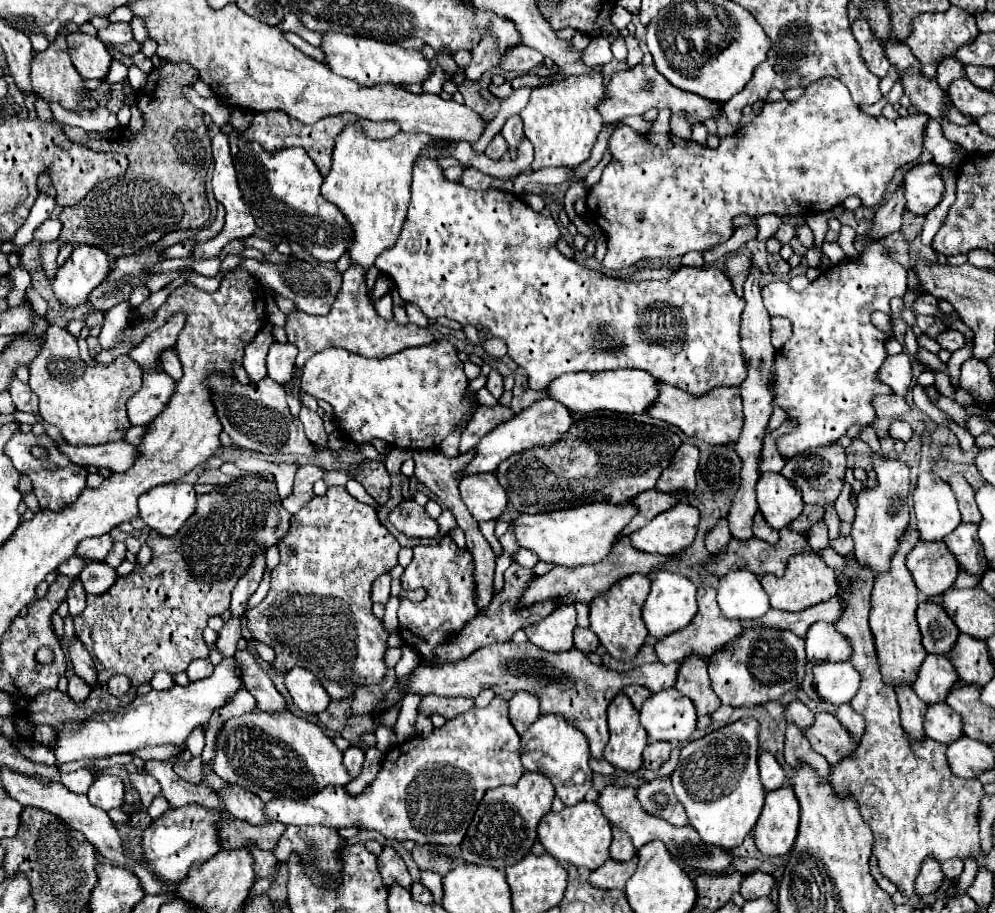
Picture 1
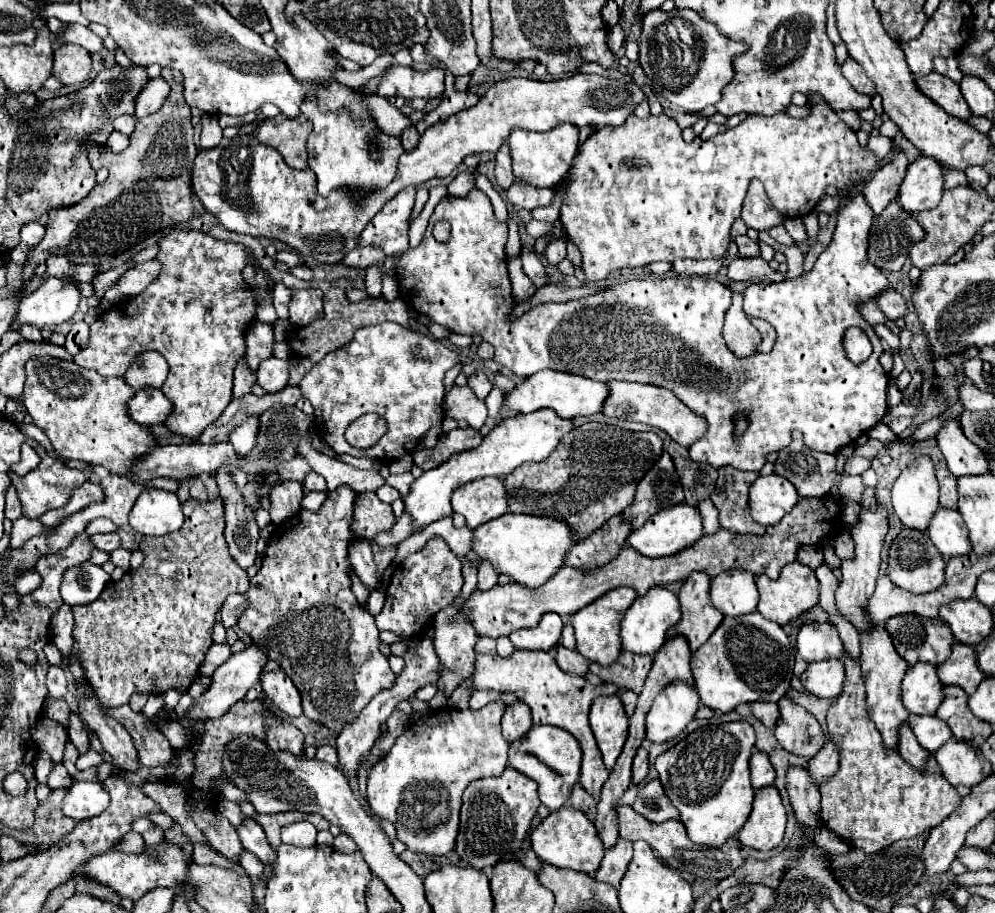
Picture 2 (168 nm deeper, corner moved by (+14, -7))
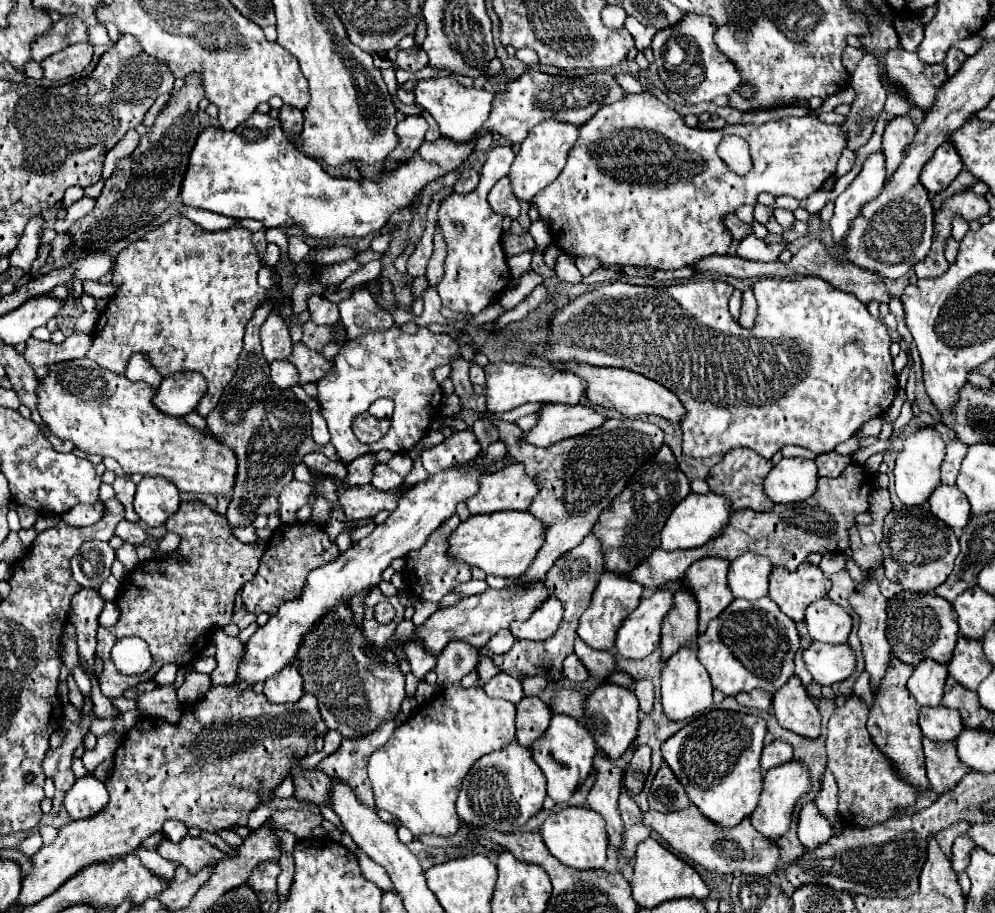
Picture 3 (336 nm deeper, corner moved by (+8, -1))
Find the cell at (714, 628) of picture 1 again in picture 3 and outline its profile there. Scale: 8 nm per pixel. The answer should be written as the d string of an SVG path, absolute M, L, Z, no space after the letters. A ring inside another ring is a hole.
M702 558L694 562L682 578L684 588L694 596L698 604L700 634L704 634L708 622L718 618L720 612L734 600L726 584L728 564L730 562L724 562L722 558Z

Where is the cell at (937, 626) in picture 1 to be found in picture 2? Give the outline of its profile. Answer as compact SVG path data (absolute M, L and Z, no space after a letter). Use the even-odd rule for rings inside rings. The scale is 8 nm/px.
M910 614L892 616L884 624L884 628L890 634L896 652L908 662L908 666L916 662L928 662L932 666L938 666L942 664L942 660L946 660L946 656L950 656L954 636L950 632L950 626L942 618L922 618L922 616L910 616Z

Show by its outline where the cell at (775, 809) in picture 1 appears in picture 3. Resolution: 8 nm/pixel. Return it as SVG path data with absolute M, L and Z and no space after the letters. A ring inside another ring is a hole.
M788 762L784 766L772 768L764 774L764 788L760 794L760 802L756 806L756 810L750 816L752 826L764 834L770 840L778 840L780 836L784 836L788 832L788 826L792 822L792 810L794 804L804 796L804 792L810 790L810 780L808 780L808 770L800 764L800 762Z

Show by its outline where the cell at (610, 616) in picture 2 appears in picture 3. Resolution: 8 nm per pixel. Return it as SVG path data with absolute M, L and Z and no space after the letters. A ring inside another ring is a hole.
M602 574L594 594L592 594L592 604L586 610L586 614L580 618L580 628L578 628L578 636L596 650L606 650L612 652L614 650L614 640L616 640L616 632L622 626L624 618L638 606L640 596L642 596L642 586L636 586L636 582L628 582L628 578L624 578L622 574Z

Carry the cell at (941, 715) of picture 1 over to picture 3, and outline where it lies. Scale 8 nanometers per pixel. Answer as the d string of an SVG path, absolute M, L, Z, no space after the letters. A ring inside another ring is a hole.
M936 706L936 708L920 708L920 728L926 738L944 742L944 740L956 740L964 726L956 710Z

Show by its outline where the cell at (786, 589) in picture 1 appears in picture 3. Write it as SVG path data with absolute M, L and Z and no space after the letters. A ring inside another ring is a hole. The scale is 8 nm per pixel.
M802 562L794 572L784 568L774 568L770 574L768 596L778 604L778 608L792 618L796 624L804 622L806 608L824 598L830 590L830 580L824 572L810 564Z

